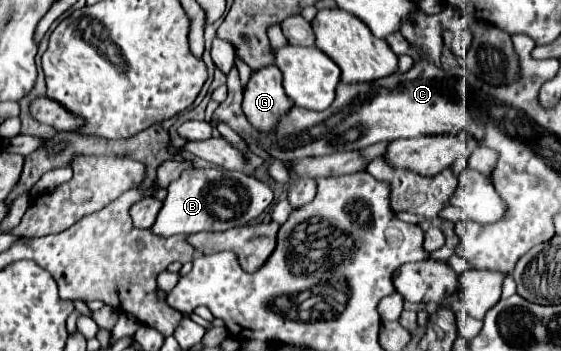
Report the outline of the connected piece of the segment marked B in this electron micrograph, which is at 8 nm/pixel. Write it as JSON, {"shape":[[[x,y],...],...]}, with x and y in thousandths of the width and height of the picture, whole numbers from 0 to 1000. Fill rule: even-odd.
{"shape":[[[364,479],[328,484],[317,513],[299,524],[299,553],[271,644],[271,661],[289,672],[307,667],[346,667],[346,661],[392,661],[414,644],[435,644],[460,621],[485,575],[485,541],[478,524],[456,513],[453,501],[431,490],[385,484],[381,519],[378,496]]]}

